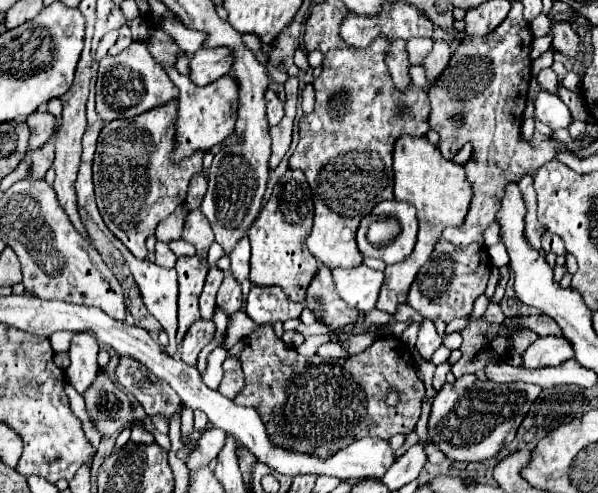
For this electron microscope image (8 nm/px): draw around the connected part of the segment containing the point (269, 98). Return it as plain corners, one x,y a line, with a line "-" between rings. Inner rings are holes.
273,90
265,92
265,102
267,102
267,122
273,126
273,124
277,124
277,120
281,120
283,102
277,98
277,94

